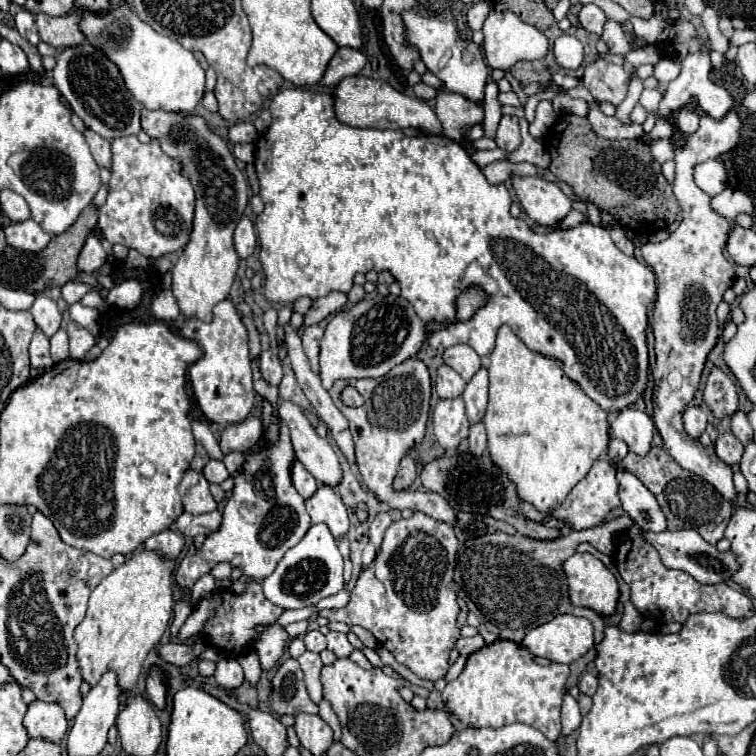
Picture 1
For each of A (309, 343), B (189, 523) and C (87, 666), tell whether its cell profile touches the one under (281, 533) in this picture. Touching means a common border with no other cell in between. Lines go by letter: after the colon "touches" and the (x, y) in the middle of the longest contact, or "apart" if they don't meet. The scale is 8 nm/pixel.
A: apart
B: touches (218, 525)
C: touches (173, 572)

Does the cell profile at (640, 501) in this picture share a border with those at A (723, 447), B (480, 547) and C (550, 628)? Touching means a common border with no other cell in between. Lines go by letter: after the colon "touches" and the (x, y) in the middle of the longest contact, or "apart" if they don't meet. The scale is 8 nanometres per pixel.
A: apart
B: touches (630, 517)
C: apart

